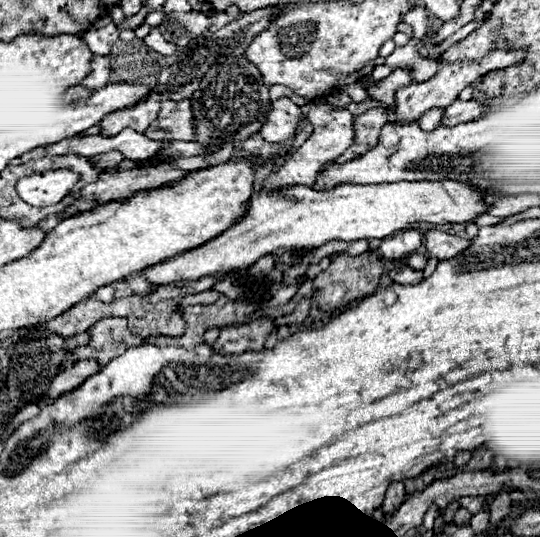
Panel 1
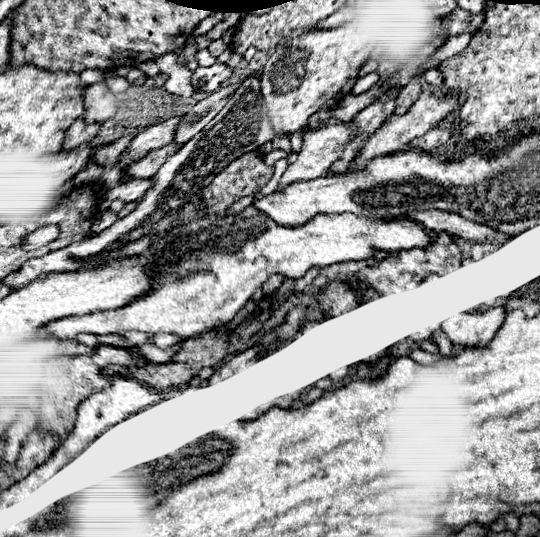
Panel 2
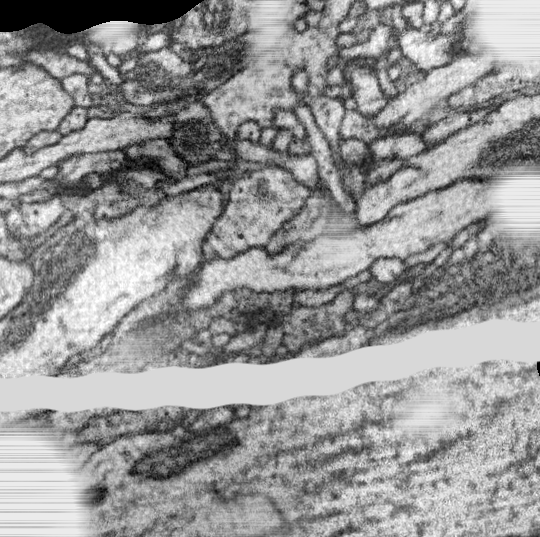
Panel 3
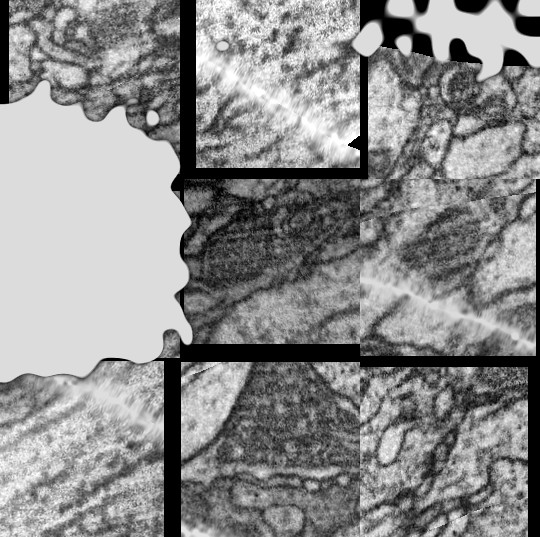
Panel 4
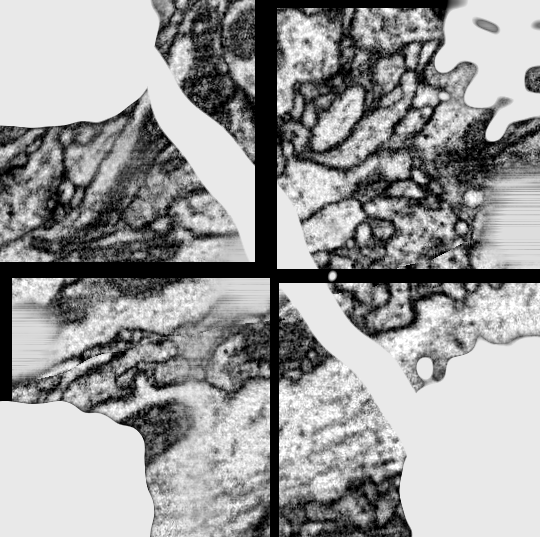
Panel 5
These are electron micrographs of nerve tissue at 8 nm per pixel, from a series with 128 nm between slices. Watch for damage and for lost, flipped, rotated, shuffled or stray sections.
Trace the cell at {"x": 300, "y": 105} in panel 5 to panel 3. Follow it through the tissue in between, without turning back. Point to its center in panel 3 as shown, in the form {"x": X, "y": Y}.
{"x": 329, "y": 262}

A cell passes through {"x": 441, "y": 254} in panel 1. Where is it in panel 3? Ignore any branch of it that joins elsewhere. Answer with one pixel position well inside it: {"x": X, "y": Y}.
{"x": 387, "y": 272}

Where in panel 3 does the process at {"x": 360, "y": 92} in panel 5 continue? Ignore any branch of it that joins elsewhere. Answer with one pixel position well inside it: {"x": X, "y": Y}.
{"x": 260, "y": 203}

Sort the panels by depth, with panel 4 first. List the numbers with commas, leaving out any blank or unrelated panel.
4, 3, 1, 2, 5

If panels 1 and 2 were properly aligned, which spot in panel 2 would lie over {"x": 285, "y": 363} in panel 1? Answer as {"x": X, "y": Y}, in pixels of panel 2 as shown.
{"x": 307, "y": 417}

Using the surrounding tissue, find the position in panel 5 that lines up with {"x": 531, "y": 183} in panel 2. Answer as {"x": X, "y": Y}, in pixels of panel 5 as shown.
{"x": 518, "y": 155}

